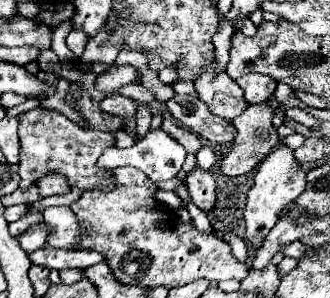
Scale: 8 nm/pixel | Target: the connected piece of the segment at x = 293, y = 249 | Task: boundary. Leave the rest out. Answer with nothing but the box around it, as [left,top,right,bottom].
[281,244,309,260]

